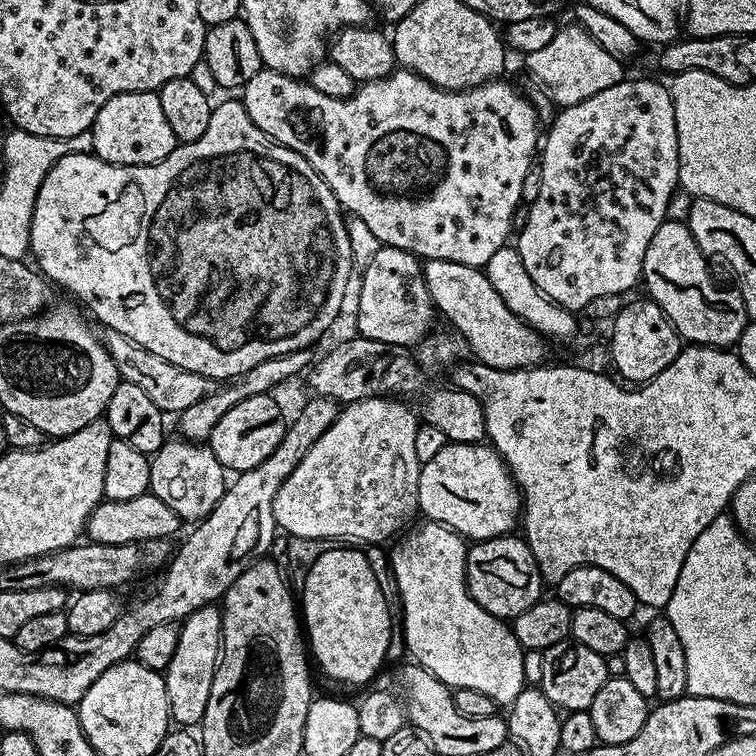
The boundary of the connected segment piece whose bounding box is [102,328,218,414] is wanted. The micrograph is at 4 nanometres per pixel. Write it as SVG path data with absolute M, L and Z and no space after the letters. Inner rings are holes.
M107 329L103 333L102 343L110 354L110 358L116 367L116 375L120 380L134 382L165 414L179 414L186 411L194 402L214 394L217 390L217 381L209 376L194 374L190 370L182 370L182 366L174 366L174 362L166 362L166 358L158 358L158 354L150 354L146 346L138 346L126 334L118 334L118 330Z

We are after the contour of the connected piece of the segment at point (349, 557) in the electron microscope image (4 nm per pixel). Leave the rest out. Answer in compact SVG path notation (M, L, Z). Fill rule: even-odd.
M337 546L334 549L326 550L326 552L324 554L322 554L318 558L318 560L316 562L314 562L314 564L312 566L310 566L309 576L306 578L306 580L304 582L304 589L302 591L302 597L304 597L304 604L303 604L303 600L302 600L302 624L303 624L303 627L306 629L306 640L307 640L307 643L310 645L311 655L314 657L314 660L315 660L314 655L316 655L316 660L318 663L320 663L321 670L324 671L325 674L328 675L330 679L341 680L341 682L344 684L364 684L367 682L367 680L372 680L375 678L376 671L378 671L380 667L382 667L383 665L385 666L385 664L386 664L387 648L391 644L391 636L394 633L394 625L393 625L392 619L390 618L390 610L386 606L386 598L384 597L384 595L382 594L382 590L378 586L378 578L374 578L374 570L370 570L370 562L368 561L367 555L365 555L365 553L363 551L359 552L359 550L356 548L359 548L359 547L356 547L356 546Z

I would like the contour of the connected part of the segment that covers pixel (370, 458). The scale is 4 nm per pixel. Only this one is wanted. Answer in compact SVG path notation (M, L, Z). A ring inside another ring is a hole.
M369 396L367 400L359 400L353 404L347 405L336 417L336 421L330 426L330 430L326 430L326 434L322 434L322 438L318 438L318 442L314 442L314 446L310 446L310 450L298 462L298 466L294 466L294 474L290 474L282 486L278 490L278 494L274 498L274 518L277 525L281 529L288 531L289 537L298 539L330 539L337 542L360 542L356 540L365 540L365 545L376 546L381 542L388 542L395 532L403 533L405 529L413 523L412 515L418 512L418 482L420 481L420 469L422 461L418 458L418 454L414 450L414 442L416 441L416 430L418 427L418 416L407 408L407 403L401 402L396 398L385 398L383 396Z

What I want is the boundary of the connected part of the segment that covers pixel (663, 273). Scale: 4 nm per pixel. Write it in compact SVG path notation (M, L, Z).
M672 219L661 222L654 230L654 238L650 238L650 246L646 246L643 287L648 287L647 295L667 314L681 341L727 349L739 341L750 323L746 302L739 287L723 288L716 284L708 269L709 261L698 242L694 242L687 223Z

